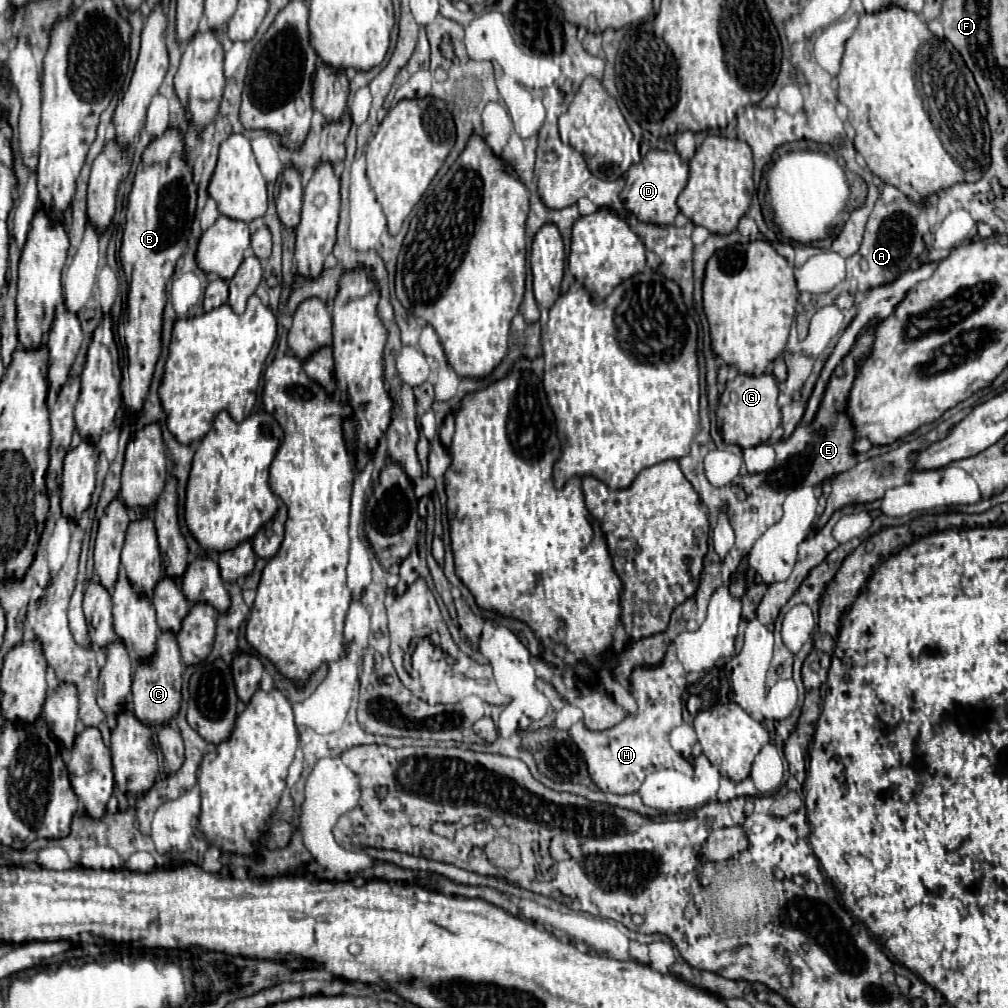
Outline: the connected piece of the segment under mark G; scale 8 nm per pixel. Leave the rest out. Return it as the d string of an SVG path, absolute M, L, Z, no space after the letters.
M738 374L734 382L728 382L726 390L720 396L720 404L716 410L718 426L722 422L720 434L724 442L736 444L740 448L752 448L752 446L768 442L772 432L778 428L782 420L776 398L778 398L778 382L772 374L762 374L762 376Z

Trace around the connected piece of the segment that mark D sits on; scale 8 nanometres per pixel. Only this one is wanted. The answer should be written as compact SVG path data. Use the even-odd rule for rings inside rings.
M650 150L638 164L630 166L626 176L626 186L620 192L624 206L646 224L672 224L680 212L676 206L678 194L688 182L688 162L682 160L676 152Z

